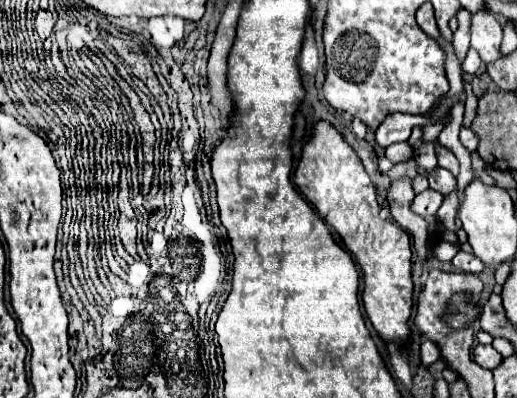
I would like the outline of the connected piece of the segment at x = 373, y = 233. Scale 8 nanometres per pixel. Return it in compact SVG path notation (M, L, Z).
M315 121L313 123L313 133L309 141L303 145L301 159L297 163L297 169L293 173L293 181L297 189L303 193L303 197L317 209L319 217L341 237L345 249L355 257L357 265L363 271L363 305L369 321L373 323L375 331L383 335L385 341L391 343L405 343L409 335L409 325L407 319L411 315L411 293L413 293L413 283L411 283L411 245L409 245L409 235L397 225L397 223L387 223L379 217L379 203L377 203L377 193L375 187L369 181L369 175L357 157L357 153L343 141L341 133L329 123L329 121Z

